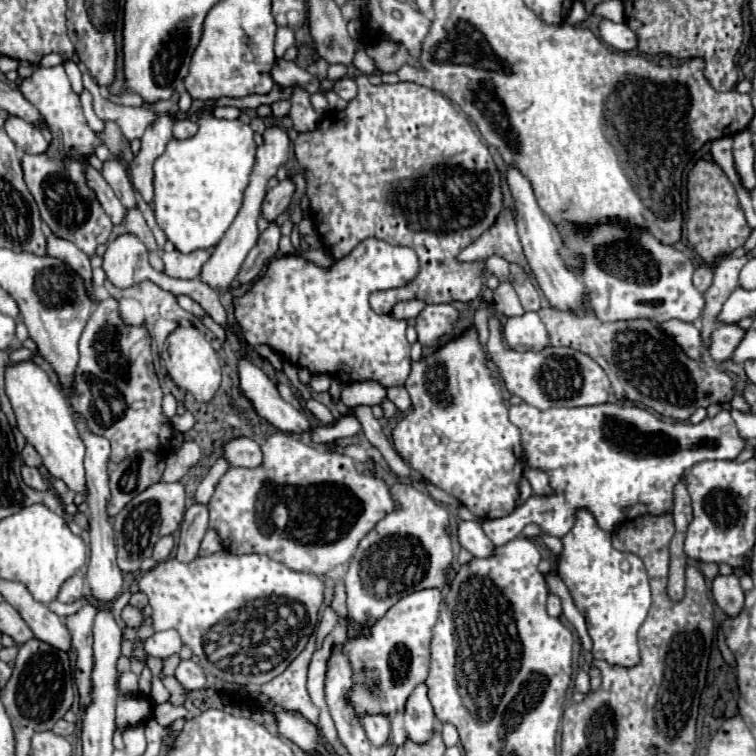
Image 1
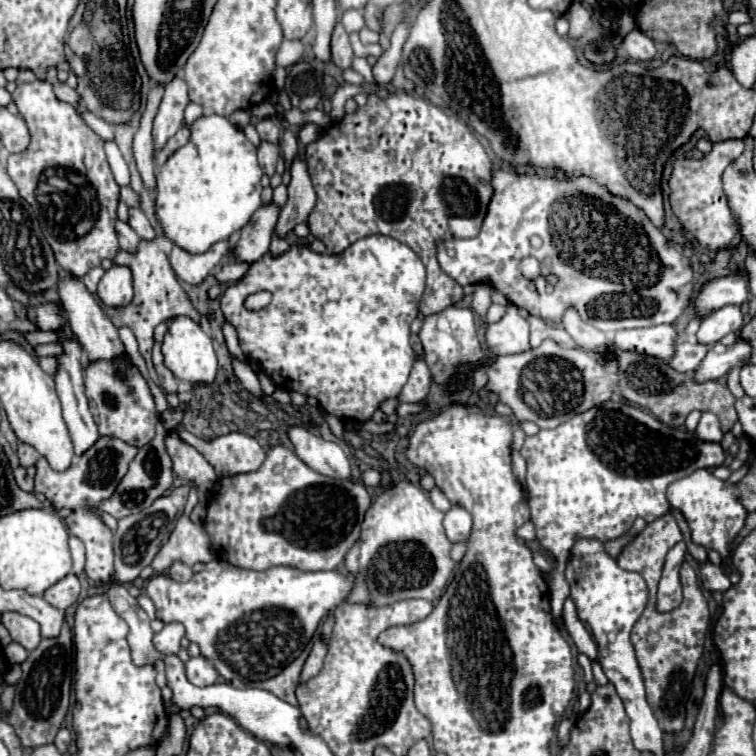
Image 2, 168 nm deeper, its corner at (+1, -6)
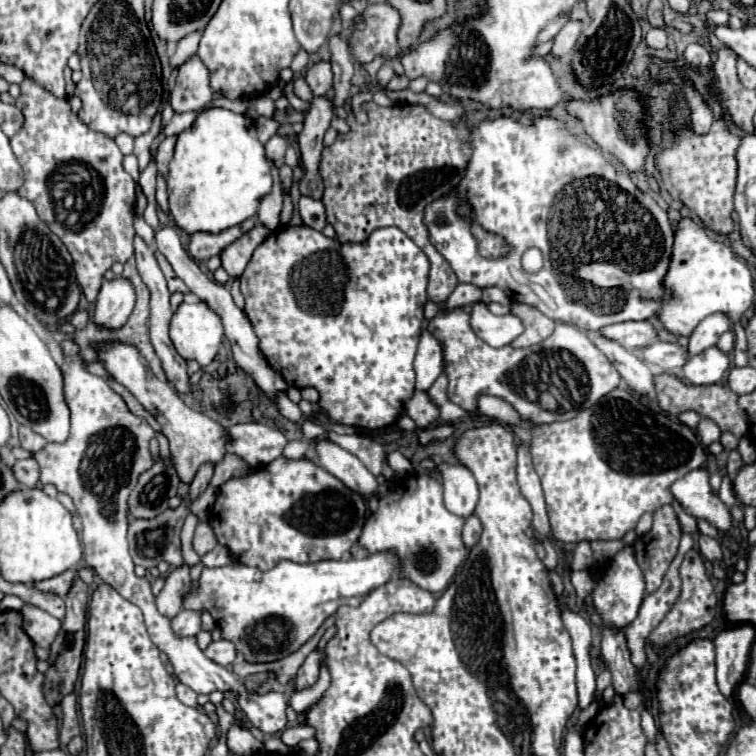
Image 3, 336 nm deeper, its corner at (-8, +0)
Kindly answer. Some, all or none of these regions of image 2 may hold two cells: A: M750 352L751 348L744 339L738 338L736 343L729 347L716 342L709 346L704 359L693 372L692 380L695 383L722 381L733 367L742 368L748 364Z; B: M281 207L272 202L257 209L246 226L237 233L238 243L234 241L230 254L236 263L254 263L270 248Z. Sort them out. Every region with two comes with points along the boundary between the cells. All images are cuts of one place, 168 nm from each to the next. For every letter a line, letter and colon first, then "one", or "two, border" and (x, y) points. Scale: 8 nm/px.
A: one
B: one

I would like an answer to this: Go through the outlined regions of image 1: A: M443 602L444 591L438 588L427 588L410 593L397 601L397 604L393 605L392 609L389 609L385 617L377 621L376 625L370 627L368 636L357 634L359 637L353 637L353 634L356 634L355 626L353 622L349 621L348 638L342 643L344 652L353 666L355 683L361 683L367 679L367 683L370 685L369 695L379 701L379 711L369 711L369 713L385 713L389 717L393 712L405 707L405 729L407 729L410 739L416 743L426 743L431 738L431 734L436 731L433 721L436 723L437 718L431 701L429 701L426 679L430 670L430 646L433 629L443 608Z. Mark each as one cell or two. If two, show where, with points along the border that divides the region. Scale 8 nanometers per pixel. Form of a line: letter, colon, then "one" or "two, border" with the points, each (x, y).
A: two, border (425, 682), (421, 682), (408, 695), (404, 706)

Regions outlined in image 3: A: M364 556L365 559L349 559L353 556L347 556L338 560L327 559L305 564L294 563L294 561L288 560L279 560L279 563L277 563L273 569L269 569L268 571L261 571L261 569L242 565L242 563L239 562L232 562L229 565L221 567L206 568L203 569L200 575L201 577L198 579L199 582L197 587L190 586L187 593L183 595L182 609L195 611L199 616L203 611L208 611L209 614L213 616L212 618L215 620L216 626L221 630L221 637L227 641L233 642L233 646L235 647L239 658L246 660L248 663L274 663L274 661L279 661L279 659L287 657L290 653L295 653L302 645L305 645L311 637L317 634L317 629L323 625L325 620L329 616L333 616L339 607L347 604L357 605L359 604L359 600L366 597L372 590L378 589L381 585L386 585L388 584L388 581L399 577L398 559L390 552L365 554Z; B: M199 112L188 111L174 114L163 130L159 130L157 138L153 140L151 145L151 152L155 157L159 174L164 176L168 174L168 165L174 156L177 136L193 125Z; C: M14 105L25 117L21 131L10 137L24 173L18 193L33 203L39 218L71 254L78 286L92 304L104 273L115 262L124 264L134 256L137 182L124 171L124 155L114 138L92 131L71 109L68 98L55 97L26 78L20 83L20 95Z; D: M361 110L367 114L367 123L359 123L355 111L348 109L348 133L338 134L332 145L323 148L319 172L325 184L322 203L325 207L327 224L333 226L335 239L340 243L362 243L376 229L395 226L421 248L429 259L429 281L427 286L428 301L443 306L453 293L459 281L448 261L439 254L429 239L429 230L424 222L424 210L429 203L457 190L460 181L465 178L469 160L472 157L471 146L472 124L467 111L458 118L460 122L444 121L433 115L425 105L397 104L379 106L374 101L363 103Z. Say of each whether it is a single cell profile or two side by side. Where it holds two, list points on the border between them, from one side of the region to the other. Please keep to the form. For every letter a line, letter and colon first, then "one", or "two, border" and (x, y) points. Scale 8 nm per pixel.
A: one
B: two, border (176, 136), (174, 134), (167, 136), (157, 146), (155, 154)
C: one
D: one

